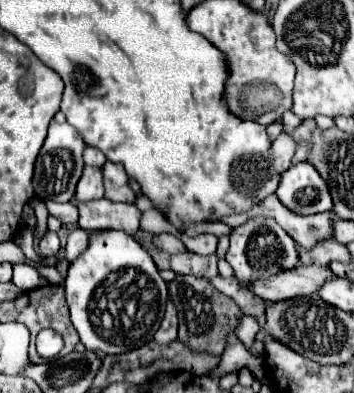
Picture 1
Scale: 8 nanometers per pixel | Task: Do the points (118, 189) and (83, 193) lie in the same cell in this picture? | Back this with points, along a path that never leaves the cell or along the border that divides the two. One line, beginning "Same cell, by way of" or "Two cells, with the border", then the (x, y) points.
Two cells, with the border (102, 168), (103, 184), (105, 187), (104, 198)

